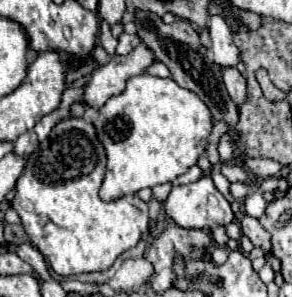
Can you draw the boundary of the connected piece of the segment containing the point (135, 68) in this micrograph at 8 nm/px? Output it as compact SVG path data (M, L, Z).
M139 44L131 54L113 56L109 64L97 66L83 88L83 106L101 108L111 96L125 90L125 84L131 76L143 74L153 60L155 56L151 54L151 50L145 44Z

